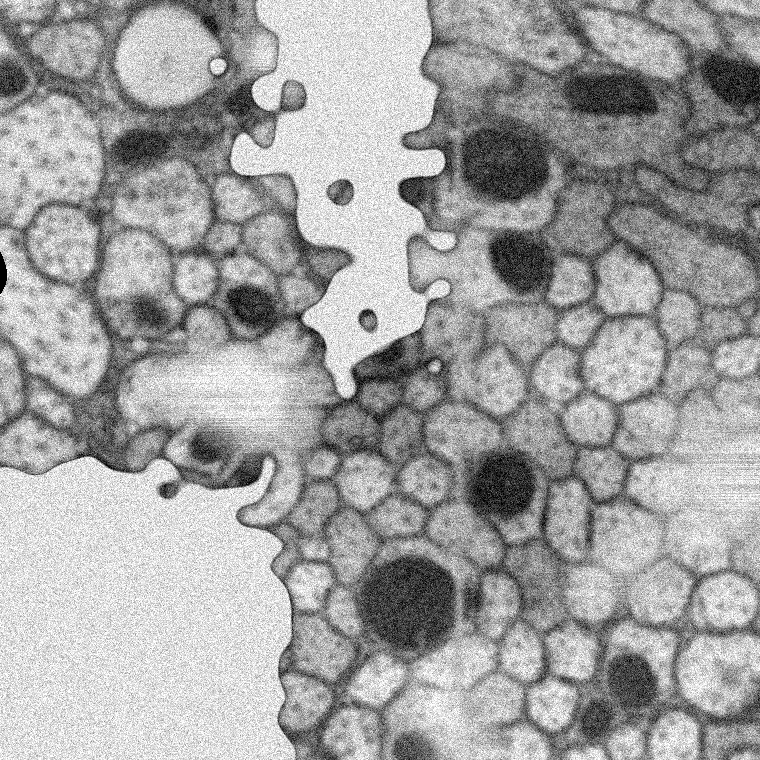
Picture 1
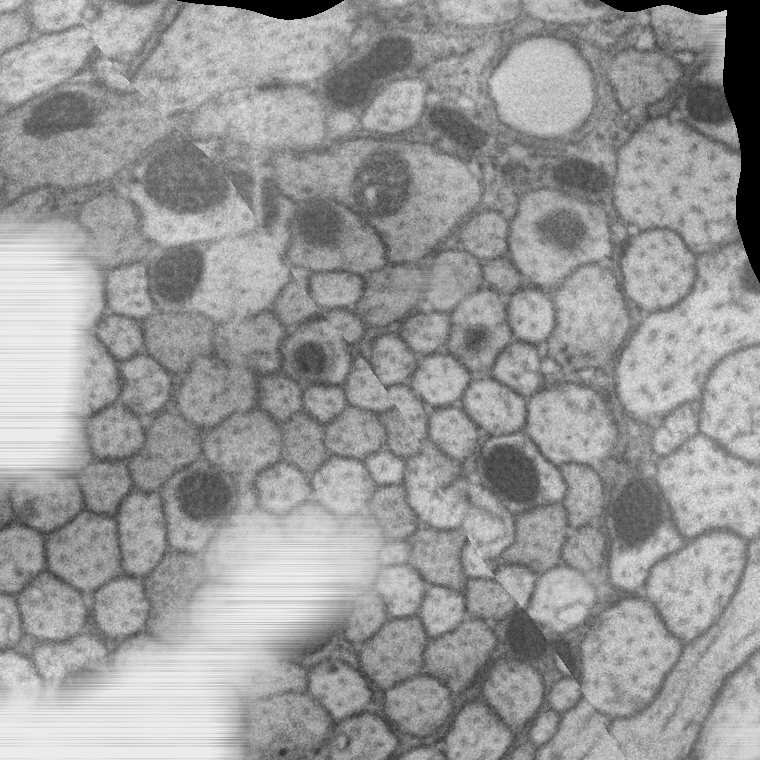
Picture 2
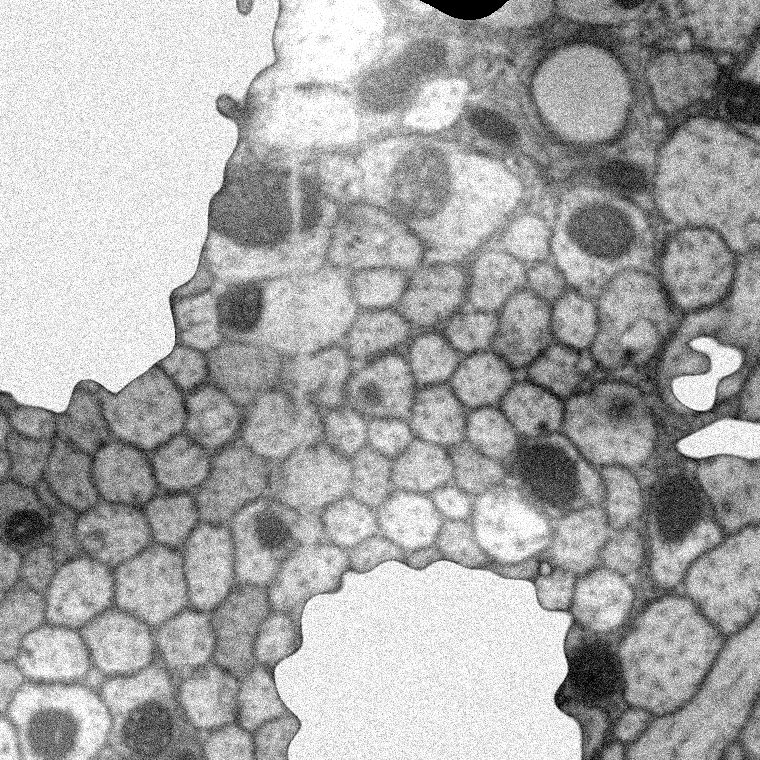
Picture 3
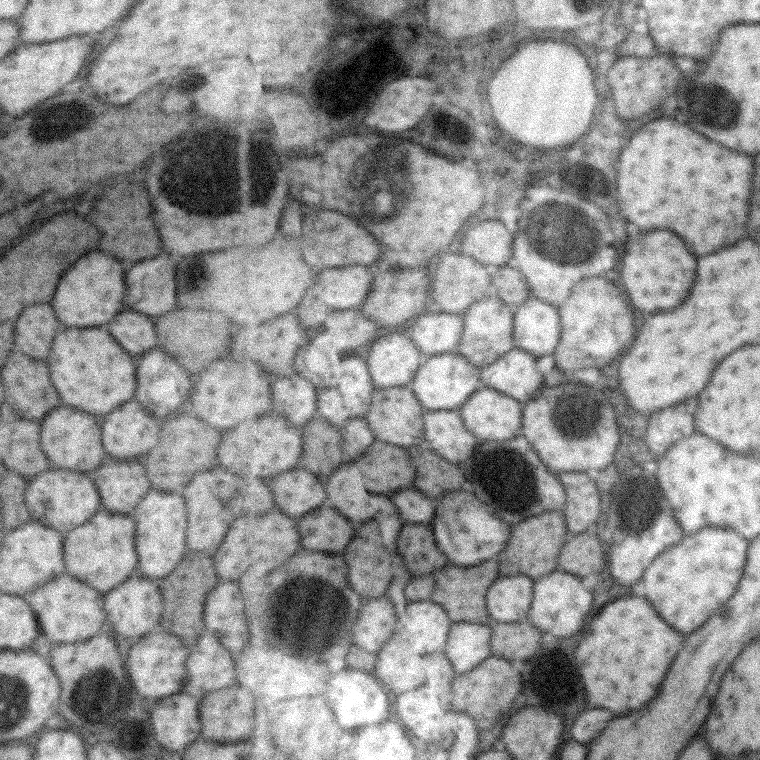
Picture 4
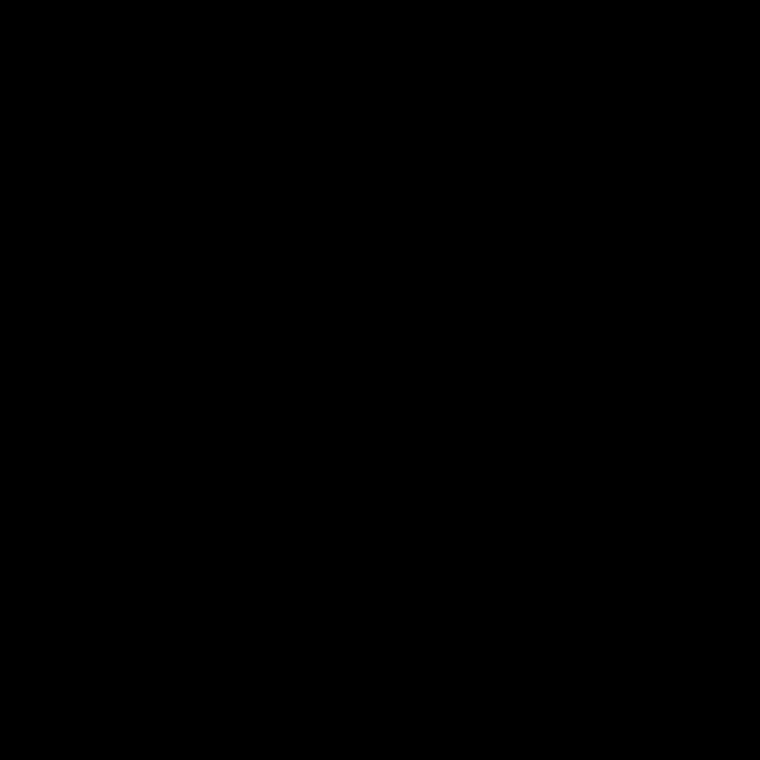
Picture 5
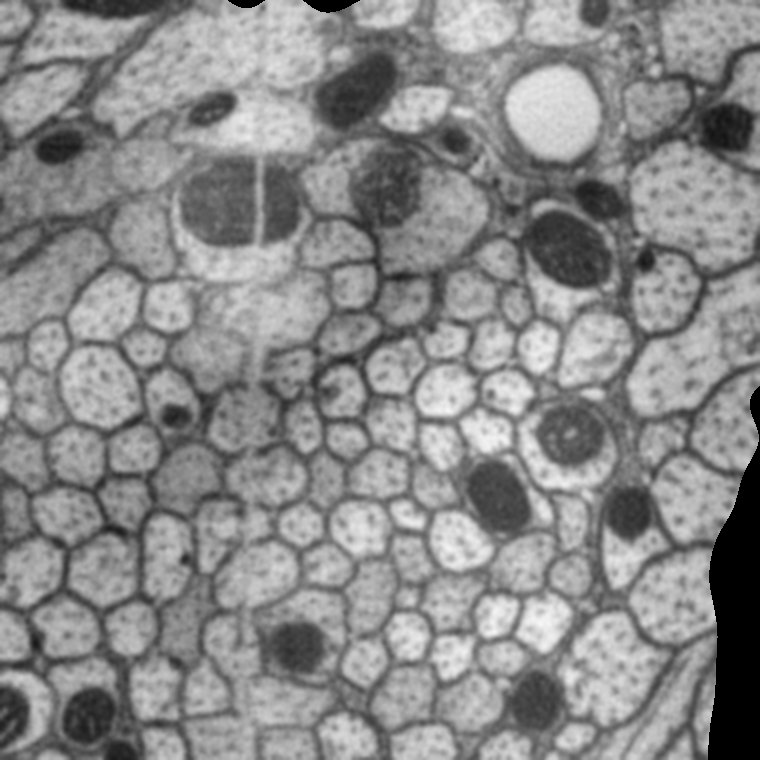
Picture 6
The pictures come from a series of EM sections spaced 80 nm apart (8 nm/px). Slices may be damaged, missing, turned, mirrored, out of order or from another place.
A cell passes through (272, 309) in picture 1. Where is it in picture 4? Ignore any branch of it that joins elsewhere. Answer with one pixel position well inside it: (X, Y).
(488, 336)

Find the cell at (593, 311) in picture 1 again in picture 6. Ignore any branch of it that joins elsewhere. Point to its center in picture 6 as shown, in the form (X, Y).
(145, 350)

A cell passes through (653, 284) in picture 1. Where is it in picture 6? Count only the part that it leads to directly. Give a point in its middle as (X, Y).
(106, 307)

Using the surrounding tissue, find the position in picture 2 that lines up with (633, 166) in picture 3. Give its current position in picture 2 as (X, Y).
(595, 165)

